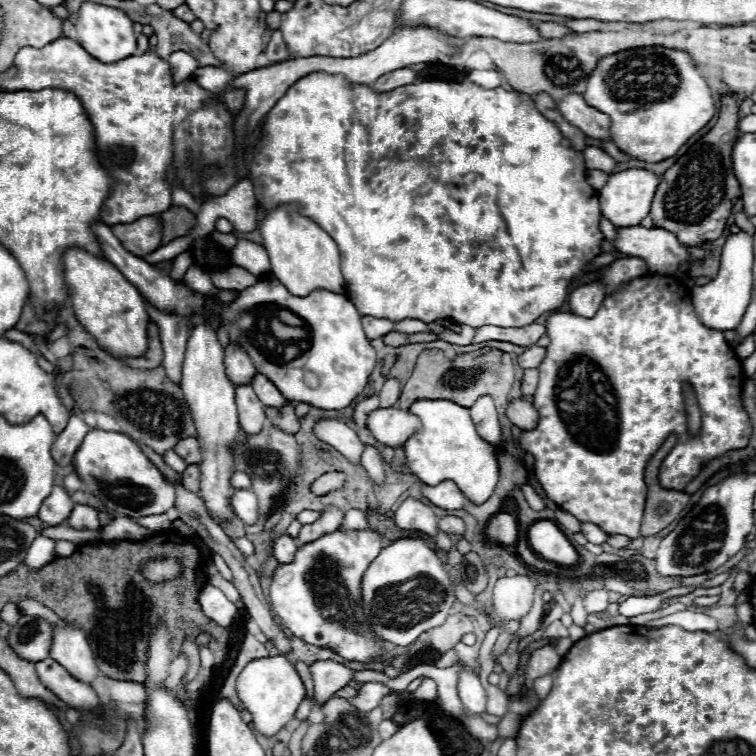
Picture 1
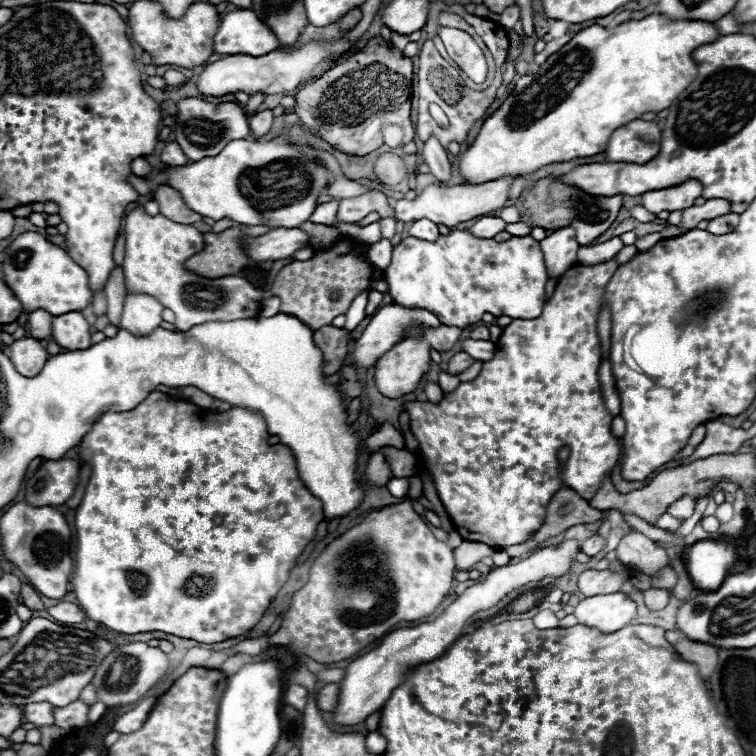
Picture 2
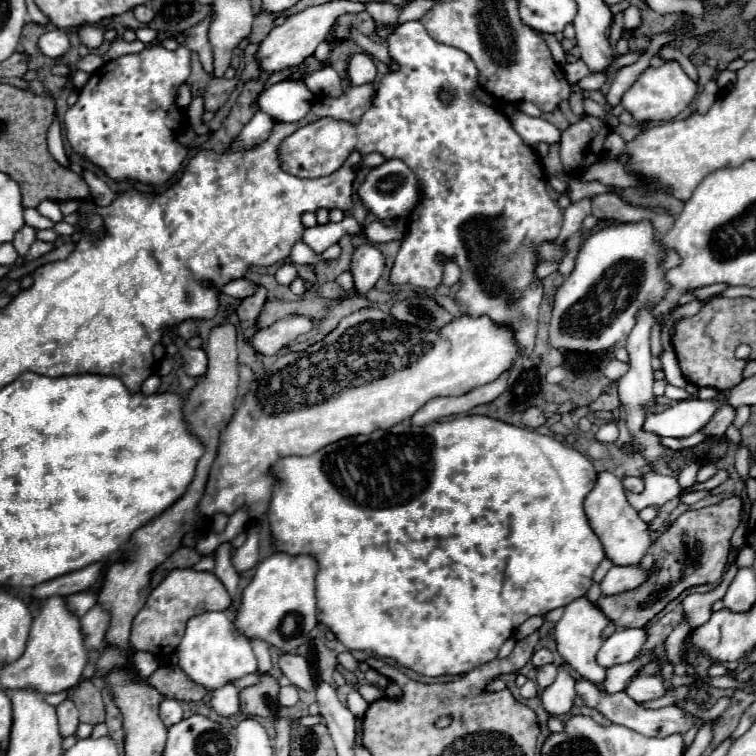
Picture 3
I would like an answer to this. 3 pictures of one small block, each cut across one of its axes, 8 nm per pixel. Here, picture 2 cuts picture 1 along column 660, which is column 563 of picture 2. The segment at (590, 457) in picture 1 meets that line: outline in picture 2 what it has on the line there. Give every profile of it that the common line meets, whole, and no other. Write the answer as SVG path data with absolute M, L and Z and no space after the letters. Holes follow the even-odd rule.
M614 258L604 262L604 264L596 264L596 266L572 266L570 270L566 270L566 274L562 274L558 278L556 290L554 290L552 298L544 304L544 310L538 318L534 318L534 320L512 320L504 328L500 340L496 342L494 358L488 360L482 366L482 372L478 374L478 378L474 378L472 382L460 382L458 388L444 394L438 404L428 402L428 400L426 402L406 402L404 404L404 412L410 414L410 432L420 444L420 450L418 450L416 456L420 458L422 468L426 468L430 472L432 482L434 482L436 492L438 492L438 498L444 504L448 516L452 518L452 524L454 524L456 532L464 540L484 542L492 548L522 544L530 532L536 532L542 526L542 522L546 518L546 504L550 502L550 498L562 486L570 486L582 498L590 500L596 494L604 474L610 472L614 468L614 464L618 462L618 458L620 458L620 440L616 436L612 436L612 432L610 432L610 422L612 422L614 416L606 410L602 394L600 394L598 366L600 366L600 360L602 360L602 352L600 352L600 338L598 338L598 330L596 330L596 316L598 316L598 310L600 310L600 304L602 304L604 290L606 290L606 284L610 282L610 278L616 270L618 270L618 262ZM562 448L570 450L564 464L558 460L558 452Z

